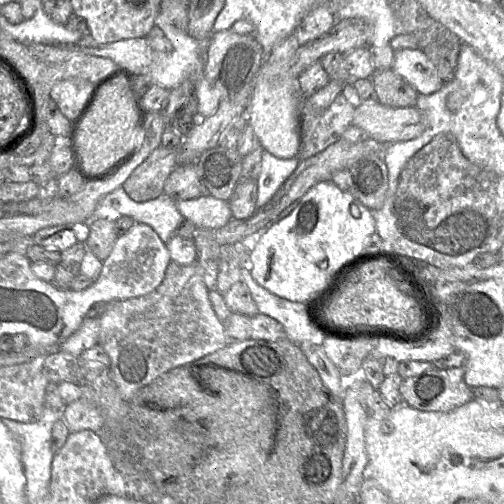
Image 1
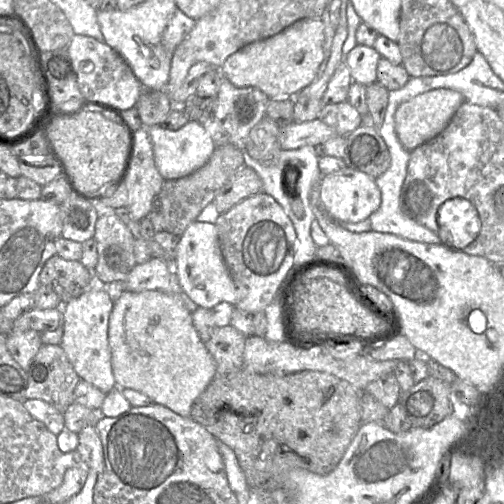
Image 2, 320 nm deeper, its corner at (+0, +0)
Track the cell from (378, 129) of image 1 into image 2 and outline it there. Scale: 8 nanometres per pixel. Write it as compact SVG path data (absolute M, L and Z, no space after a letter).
M318 119L309 122L290 122L280 128L280 146L283 150L307 145L316 147L337 135L334 128Z

